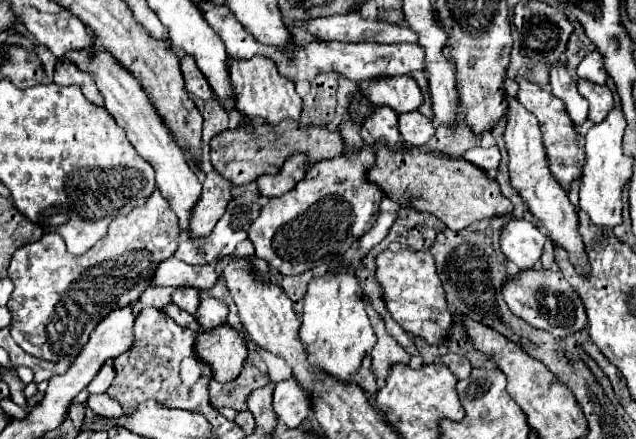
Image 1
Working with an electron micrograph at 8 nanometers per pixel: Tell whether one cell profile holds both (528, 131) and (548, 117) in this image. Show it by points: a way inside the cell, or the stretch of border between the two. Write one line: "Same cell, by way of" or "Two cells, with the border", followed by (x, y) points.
Two cells, with the border (516, 97), (520, 104), (526, 110), (532, 112), (538, 119), (552, 174), (561, 182), (562, 188), (568, 191)

